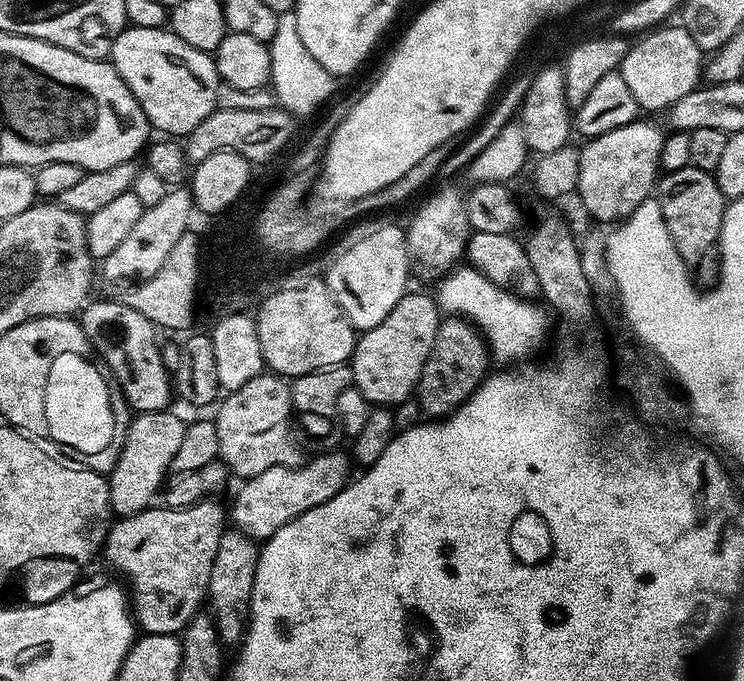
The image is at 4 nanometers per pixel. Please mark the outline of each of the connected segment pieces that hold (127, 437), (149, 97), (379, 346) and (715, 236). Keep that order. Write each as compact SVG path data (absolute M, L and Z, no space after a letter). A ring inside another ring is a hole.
M172 410L142 412L131 418L132 425L126 428L122 436L116 465L107 477L112 512L120 518L138 514L155 501L152 499L155 498L156 491L157 496L161 491L165 483L164 475L169 475L174 454L178 454L186 427L185 421L180 421Z
M125 27L112 41L110 64L126 82L149 125L157 133L172 138L187 137L218 107L218 93L222 87L215 59L198 50L170 30L161 28Z
M412 290L405 294L378 326L359 333L350 361L355 391L360 391L372 406L395 406L409 399L420 382L426 358L430 358L441 319L442 313L429 293L427 296Z
M686 167L664 172L654 189L655 199L660 199L660 216L664 219L663 231L672 239L672 245L685 264L695 266L717 251L720 227L724 225L726 198L713 173L701 168Z

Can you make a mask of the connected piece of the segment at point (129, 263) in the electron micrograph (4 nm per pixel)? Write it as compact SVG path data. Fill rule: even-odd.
M173 187L158 202L158 206L145 208L134 230L122 238L122 243L118 245L118 250L110 254L102 261L104 276L112 284L128 284L127 286L136 286L145 280L149 280L162 268L162 262L170 258L170 250L174 250L174 242L182 238L189 231L188 219L194 213L192 203L192 193L187 187Z

